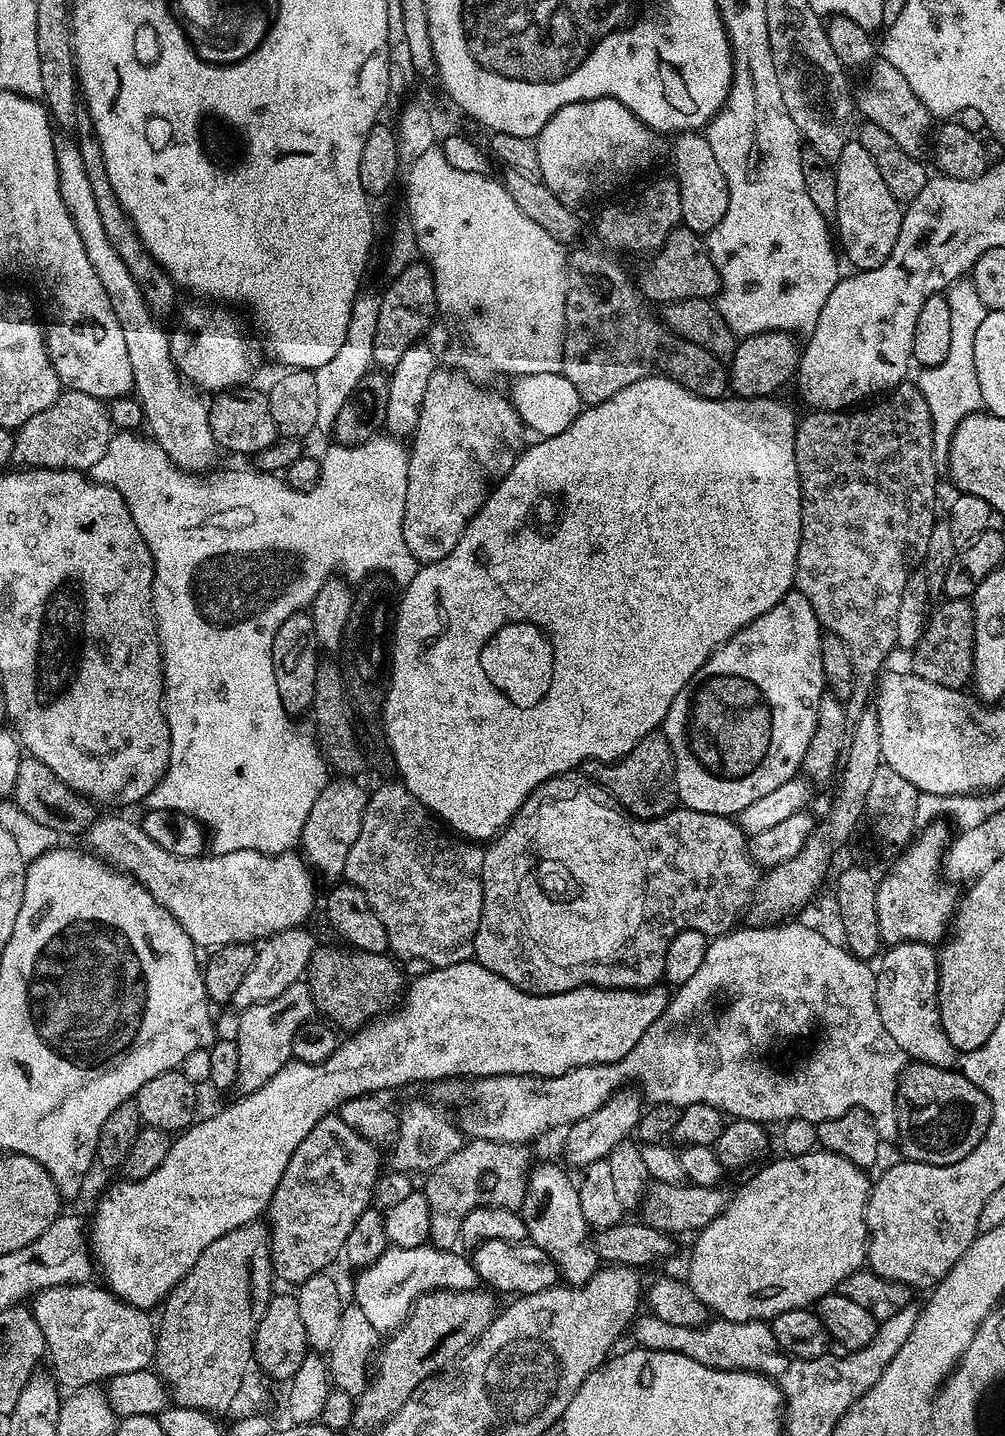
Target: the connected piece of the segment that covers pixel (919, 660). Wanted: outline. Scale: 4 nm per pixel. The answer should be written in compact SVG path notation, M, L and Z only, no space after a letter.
M944 598L941 604L931 609L928 625L924 627L918 646L911 649L911 671L926 682L938 682L938 686L947 688L965 687L972 679L974 662L974 630L976 619L971 603L964 598Z

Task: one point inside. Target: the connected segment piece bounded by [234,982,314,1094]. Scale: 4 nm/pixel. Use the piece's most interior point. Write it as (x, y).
(261, 1026)

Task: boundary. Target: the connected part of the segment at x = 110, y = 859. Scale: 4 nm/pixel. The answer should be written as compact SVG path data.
M104 816L101 820L96 820L87 825L86 837L88 836L88 844L86 844L87 851L91 852L105 864L111 868L115 868L137 880L142 887L157 900L163 908L166 909L172 917L177 920L186 930L186 934L190 934L192 943L196 945L197 949L207 950L221 948L223 944L252 944L253 942L263 942L268 937L278 934L282 930L290 930L291 928L303 925L304 919L312 912L312 907L317 907L318 896L316 900L316 884L314 873L308 867L303 855L297 854L295 851L289 850L286 852L279 852L277 856L267 856L265 852L255 852L254 850L234 850L230 854L222 854L217 856L215 854L201 854L198 856L179 856L178 854L170 854L170 850L162 850L162 846L158 846L158 842L150 842L150 838L146 838L143 827L139 823L131 824L128 820L123 820L120 816Z

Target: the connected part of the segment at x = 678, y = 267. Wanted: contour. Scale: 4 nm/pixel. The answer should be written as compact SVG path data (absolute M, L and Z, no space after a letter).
M683 226L673 228L666 242L649 260L652 261L638 275L638 287L645 301L653 305L663 306L690 298L712 300L720 294L720 275L699 232L691 232Z

